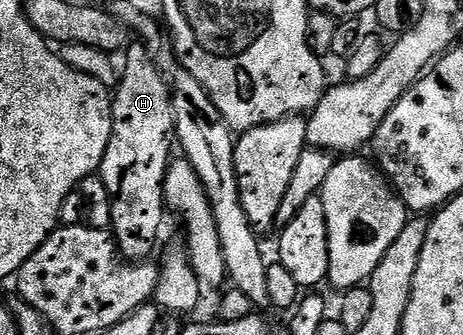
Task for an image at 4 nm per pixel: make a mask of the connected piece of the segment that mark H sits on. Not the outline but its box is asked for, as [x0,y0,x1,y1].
[99,48,174,262]

